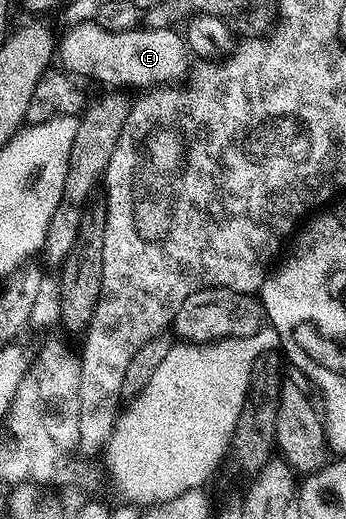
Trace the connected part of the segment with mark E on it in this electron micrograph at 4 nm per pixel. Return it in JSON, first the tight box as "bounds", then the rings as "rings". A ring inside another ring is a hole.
{"bounds":[57,19,189,91],"rings":[[[93,19],[80,21],[72,24],[72,26],[72,29],[64,37],[61,37],[58,42],[57,57],[58,60],[63,60],[61,62],[62,68],[76,78],[92,77],[93,80],[107,85],[103,87],[122,87],[127,91],[132,91],[131,89],[150,91],[156,87],[167,87],[172,83],[182,82],[179,80],[182,77],[184,80],[188,76],[189,64],[187,65],[187,57],[189,58],[189,50],[187,42],[180,34],[179,37],[175,34],[176,30],[174,28],[148,29],[140,27],[129,31],[109,31],[105,27],[98,25]]]}

